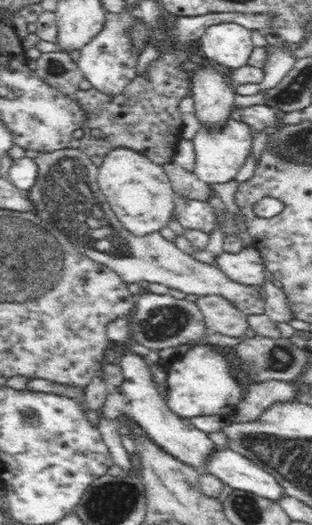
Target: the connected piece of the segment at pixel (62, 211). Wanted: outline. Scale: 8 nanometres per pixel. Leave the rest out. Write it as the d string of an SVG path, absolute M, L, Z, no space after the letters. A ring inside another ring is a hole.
M61 149L52 153L35 153L35 164L38 167L38 177L34 187L28 190L28 199L32 201L33 211L45 223L52 224L57 231L62 232L67 240L81 249L91 259L110 267L127 284L137 284L139 281L149 283L163 283L171 289L179 289L183 293L193 293L198 296L219 294L233 302L239 311L247 315L264 313L265 300L254 286L241 284L233 281L226 273L218 267L213 267L197 261L191 255L178 249L173 243L163 239L158 232L136 237L127 231L111 210L109 202L98 185L99 169L90 161L90 157L79 149Z

